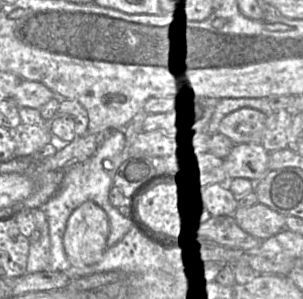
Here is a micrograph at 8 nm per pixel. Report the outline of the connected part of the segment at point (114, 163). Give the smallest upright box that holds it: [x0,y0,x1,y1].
[43,114,143,272]

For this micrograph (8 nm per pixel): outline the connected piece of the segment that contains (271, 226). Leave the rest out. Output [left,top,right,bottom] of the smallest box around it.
[232,203,285,241]

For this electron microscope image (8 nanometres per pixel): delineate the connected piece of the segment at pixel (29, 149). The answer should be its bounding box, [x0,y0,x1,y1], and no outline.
[9,123,51,157]

